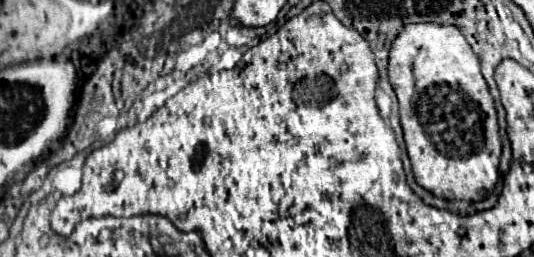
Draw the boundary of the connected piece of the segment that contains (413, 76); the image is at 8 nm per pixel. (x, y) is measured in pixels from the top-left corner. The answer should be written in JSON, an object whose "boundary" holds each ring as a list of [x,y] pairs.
{"boundary":[[[406,24],[390,46],[388,78],[398,96],[400,124],[416,182],[434,196],[446,200],[472,202],[486,198],[498,180],[502,142],[498,134],[494,100],[480,74],[480,60],[462,32],[452,24]]]}

